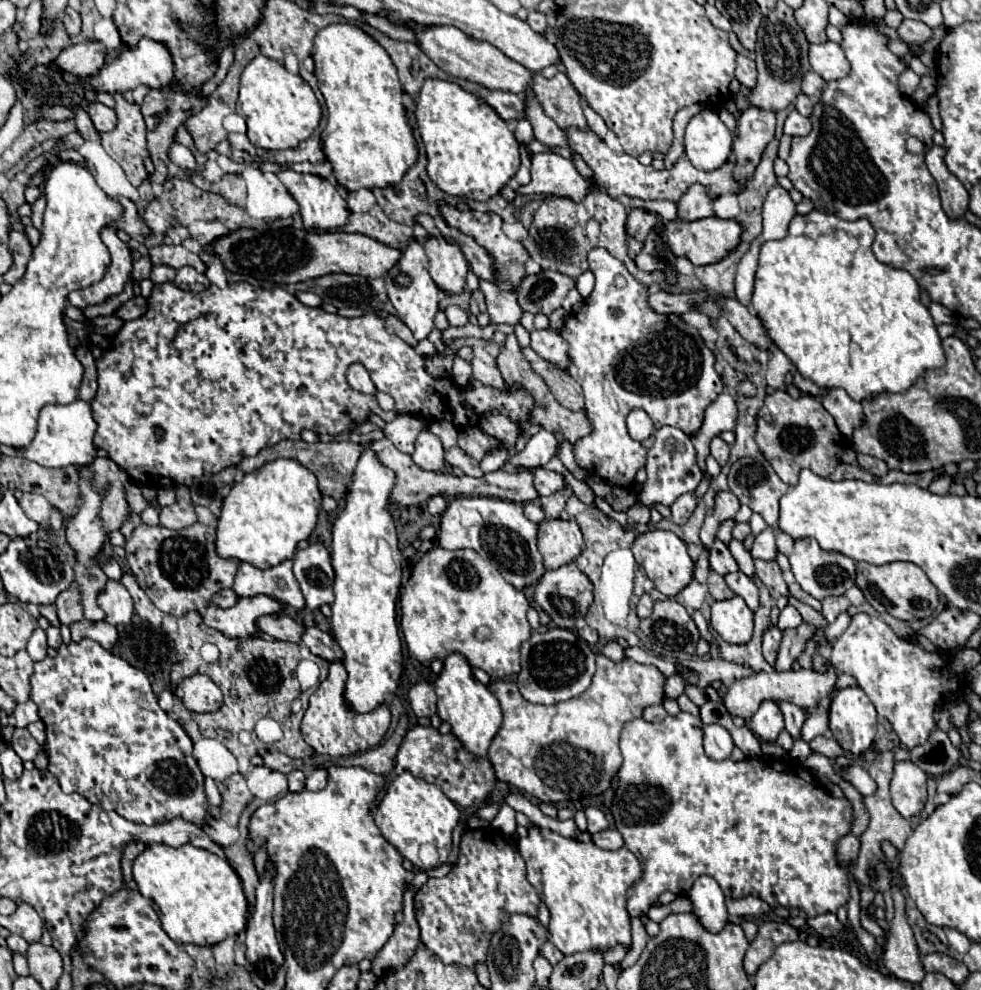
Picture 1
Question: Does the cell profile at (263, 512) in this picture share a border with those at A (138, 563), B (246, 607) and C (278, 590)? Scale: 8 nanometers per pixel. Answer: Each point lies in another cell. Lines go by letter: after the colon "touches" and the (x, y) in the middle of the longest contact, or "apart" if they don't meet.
A: touches (217, 550)
B: apart
C: touches (268, 567)

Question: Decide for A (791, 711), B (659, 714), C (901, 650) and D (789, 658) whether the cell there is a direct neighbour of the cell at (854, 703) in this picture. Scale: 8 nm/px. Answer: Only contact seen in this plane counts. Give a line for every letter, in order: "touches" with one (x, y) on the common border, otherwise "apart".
A: apart
B: apart
C: touches (870, 700)
D: apart

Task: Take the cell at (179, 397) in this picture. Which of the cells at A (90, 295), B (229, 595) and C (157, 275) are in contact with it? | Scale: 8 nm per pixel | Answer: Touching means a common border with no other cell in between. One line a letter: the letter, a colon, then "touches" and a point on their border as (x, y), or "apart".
A: apart
B: apart
C: touches (164, 283)

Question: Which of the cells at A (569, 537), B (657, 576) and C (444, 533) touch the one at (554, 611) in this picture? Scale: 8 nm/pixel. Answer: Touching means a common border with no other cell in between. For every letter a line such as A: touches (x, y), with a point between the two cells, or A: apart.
A: touches (560, 565)
B: apart
C: touches (540, 577)

